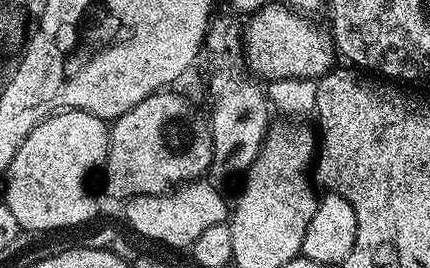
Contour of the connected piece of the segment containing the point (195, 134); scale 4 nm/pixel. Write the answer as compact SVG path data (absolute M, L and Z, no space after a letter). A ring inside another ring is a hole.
M158 92L147 96L135 108L112 119L109 151L105 157L105 190L113 198L128 200L148 194L168 194L186 182L209 174L213 162L213 141L209 120L181 94Z

